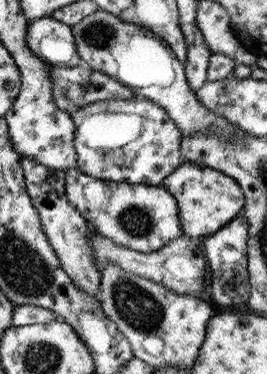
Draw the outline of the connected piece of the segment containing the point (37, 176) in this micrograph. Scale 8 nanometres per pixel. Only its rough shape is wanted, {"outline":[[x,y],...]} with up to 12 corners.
{"outline":[[21,159],[26,194],[60,267],[96,299],[87,222],[65,171]]}

